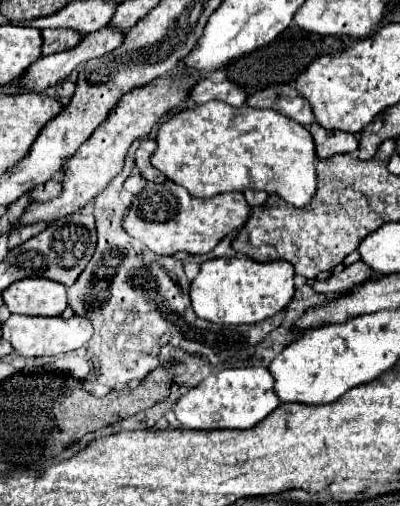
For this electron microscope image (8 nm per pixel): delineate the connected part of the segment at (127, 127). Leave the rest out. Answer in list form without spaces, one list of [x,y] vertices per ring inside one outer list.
[[[185,71],[185,73],[175,73],[169,77],[159,77],[143,87],[135,87],[135,89],[127,91],[119,99],[119,103],[113,107],[107,121],[103,121],[103,125],[99,125],[99,129],[95,129],[95,133],[69,159],[69,165],[67,165],[67,171],[65,171],[65,177],[61,183],[63,193],[47,203],[31,203],[29,209],[25,211],[23,219],[19,221],[19,225],[21,223],[35,223],[35,221],[49,221],[51,223],[55,219],[61,219],[65,215],[75,213],[87,201],[95,199],[109,185],[109,181],[119,173],[119,169],[123,169],[125,155],[127,155],[131,143],[135,139],[145,139],[149,135],[151,127],[163,115],[167,115],[175,107],[181,107],[187,101],[189,91],[193,89],[195,83],[199,83],[199,77]]]

